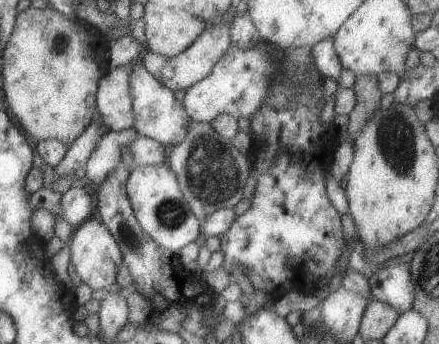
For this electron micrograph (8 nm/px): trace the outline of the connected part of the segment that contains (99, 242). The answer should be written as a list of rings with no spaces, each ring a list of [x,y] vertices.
[[[95,217],[88,218],[80,227],[74,229],[71,241],[68,243],[71,249],[71,263],[76,267],[77,275],[81,281],[89,285],[93,290],[110,288],[117,282],[119,269],[123,264],[123,255],[120,246],[110,230],[100,223]]]

